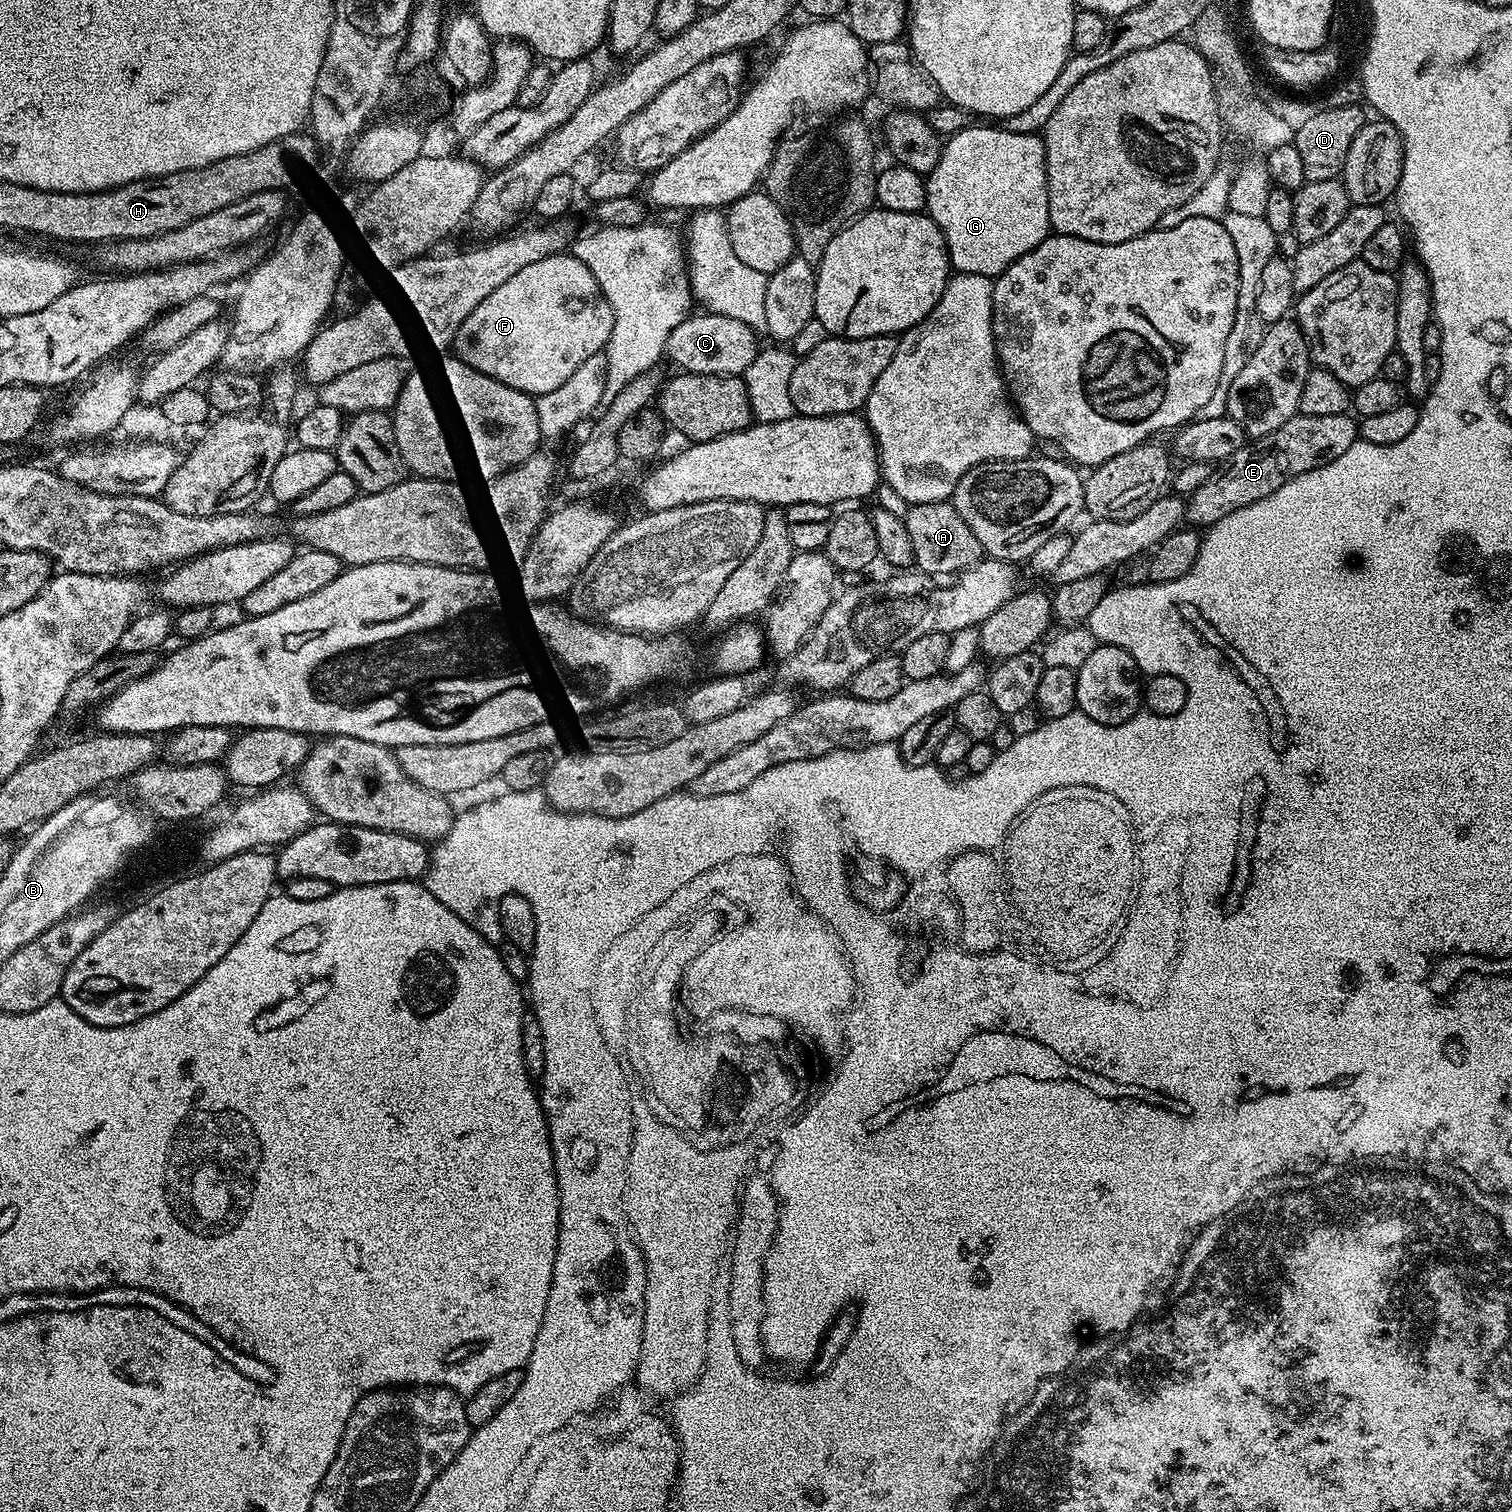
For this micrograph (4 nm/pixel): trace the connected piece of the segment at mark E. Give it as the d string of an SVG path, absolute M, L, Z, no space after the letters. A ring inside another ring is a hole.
M1297 414L1290 418L1290 422L1286 422L1286 426L1278 426L1274 434L1253 439L1247 446L1230 454L1228 460L1213 467L1210 478L1206 478L1206 482L1202 482L1202 486L1198 486L1198 490L1187 497L1187 523L1197 529L1207 530L1226 518L1226 514L1234 514L1234 510L1242 510L1242 506L1274 494L1274 490L1278 490L1278 486L1282 486L1290 478L1334 462L1334 458L1339 458L1357 442L1358 424L1351 415Z

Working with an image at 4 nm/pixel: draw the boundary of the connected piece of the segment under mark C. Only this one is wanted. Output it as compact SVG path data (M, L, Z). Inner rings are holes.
M700 314L704 316L689 315L670 334L668 347L666 349L667 359L672 359L677 364L677 369L684 372L701 372L704 376L740 376L754 362L758 345L756 345L757 333L746 322L738 322L738 318L726 318L725 316L714 316L711 314Z

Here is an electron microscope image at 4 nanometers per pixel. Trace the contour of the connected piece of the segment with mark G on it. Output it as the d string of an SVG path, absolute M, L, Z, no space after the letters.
M969 126L955 132L953 136L947 137L943 141L944 149L938 158L938 166L927 173L926 176L926 212L932 217L932 221L940 228L944 236L944 241L948 247L948 259L951 267L957 273L982 274L993 278L1000 276L1011 266L1022 254L1034 250L1050 234L1048 222L1048 179L1046 178L1046 150L1044 149L1043 139L1036 134L1018 134L1011 132L1006 126L988 126L992 128L975 128Z

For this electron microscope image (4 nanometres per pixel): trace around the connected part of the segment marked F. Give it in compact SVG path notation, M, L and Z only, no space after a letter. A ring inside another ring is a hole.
M574 255L547 256L518 270L514 278L502 282L494 294L486 294L486 298L470 310L458 333L459 355L477 372L484 372L503 384L539 398L550 390L558 390L586 358L604 352L613 330L612 307L592 271Z

